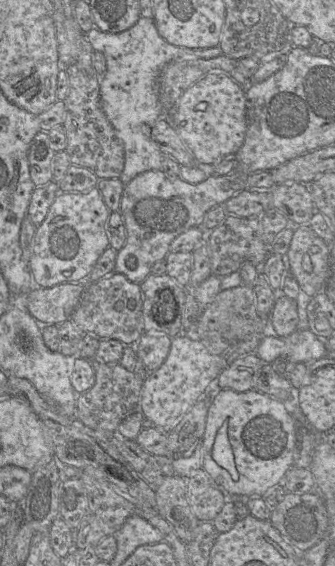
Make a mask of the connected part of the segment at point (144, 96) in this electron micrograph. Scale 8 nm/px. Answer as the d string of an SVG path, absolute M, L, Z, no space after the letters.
M142 16L125 31L110 33L94 27L86 36L93 49L102 52L106 58L106 72L98 75L101 105L124 145L125 167L119 179L127 185L144 172L162 170L163 152L152 139L152 127L166 114L158 88L163 67L173 60L209 59L223 52L219 45L210 48L172 45L159 34L154 18Z

